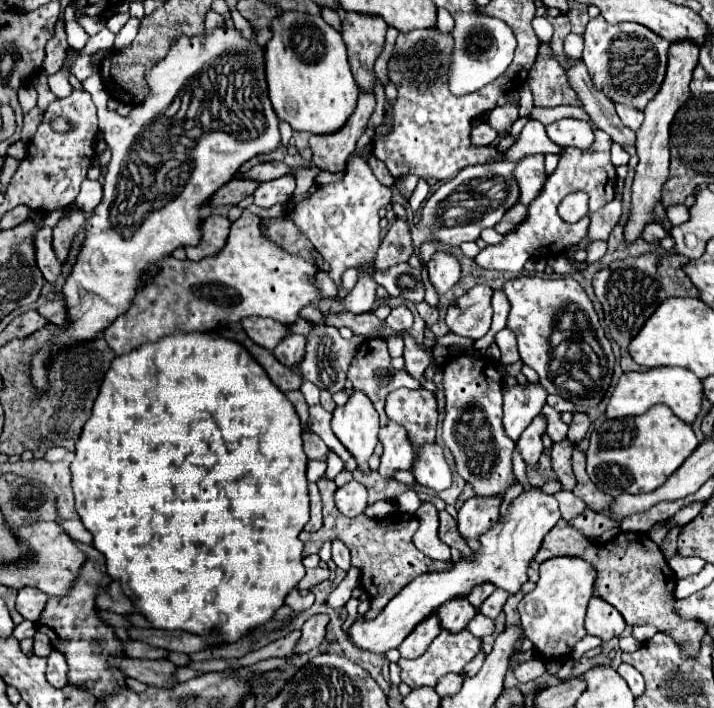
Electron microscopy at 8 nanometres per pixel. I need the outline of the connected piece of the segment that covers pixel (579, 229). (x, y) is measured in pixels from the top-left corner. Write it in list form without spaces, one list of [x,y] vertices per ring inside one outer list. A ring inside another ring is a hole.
[[[594,129],[594,143],[586,151],[578,151],[578,147],[560,147],[560,163],[556,171],[546,179],[540,195],[528,205],[528,215],[524,217],[524,223],[516,227],[512,233],[508,233],[498,245],[486,245],[478,255],[476,255],[476,265],[480,269],[496,269],[496,271],[510,271],[510,273],[520,273],[524,263],[530,257],[552,257],[560,255],[566,247],[578,243],[590,223],[590,215],[582,217],[578,223],[568,225],[560,215],[558,215],[558,205],[562,199],[570,193],[584,191],[590,197],[590,213],[596,213],[600,207],[610,203],[614,199],[614,185],[616,185],[616,167],[610,161],[610,147],[613,141],[604,131]]]

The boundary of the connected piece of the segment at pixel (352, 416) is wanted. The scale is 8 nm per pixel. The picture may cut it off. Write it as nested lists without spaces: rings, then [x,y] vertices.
[[[352,391],[348,403],[332,413],[332,431],[342,445],[356,457],[362,471],[368,469],[368,457],[378,443],[378,413],[362,391]]]

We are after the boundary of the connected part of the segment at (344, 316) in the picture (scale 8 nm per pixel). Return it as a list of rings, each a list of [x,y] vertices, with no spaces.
[[[344,311],[344,313],[338,313],[338,315],[324,315],[324,323],[326,325],[334,325],[334,327],[350,327],[356,335],[362,335],[362,337],[370,337],[368,333],[380,325],[380,319],[374,315],[374,313],[364,313],[364,315],[352,315],[350,311]]]

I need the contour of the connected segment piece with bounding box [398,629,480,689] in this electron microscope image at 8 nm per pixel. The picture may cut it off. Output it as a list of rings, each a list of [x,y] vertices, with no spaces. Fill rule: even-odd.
[[[442,629],[440,635],[426,649],[424,655],[420,655],[418,659],[412,659],[412,661],[410,659],[400,659],[398,661],[398,665],[402,667],[402,681],[408,683],[412,689],[422,687],[422,685],[434,687],[442,675],[462,673],[464,665],[478,653],[478,649],[480,649],[480,639],[476,639],[468,629],[460,631],[460,633],[450,633],[450,631]],[[436,647],[438,647],[438,651],[436,651]]]

